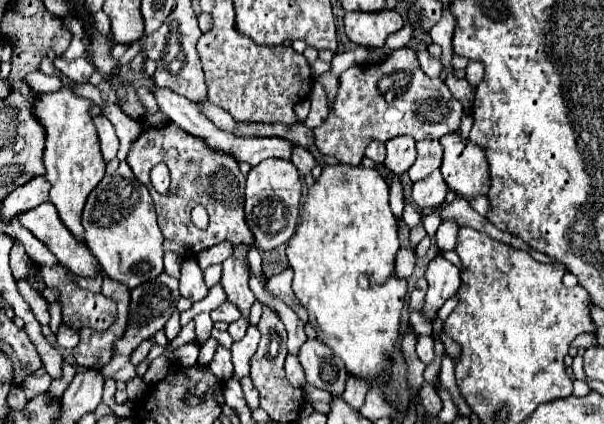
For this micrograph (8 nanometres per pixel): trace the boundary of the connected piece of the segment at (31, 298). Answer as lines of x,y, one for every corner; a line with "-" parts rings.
18,279
16,281
18,289
20,289
20,295
24,297
24,301
30,305
34,317
42,323
42,325
48,325
50,323
50,315
48,315
48,301
32,289
32,285
28,283
28,279

